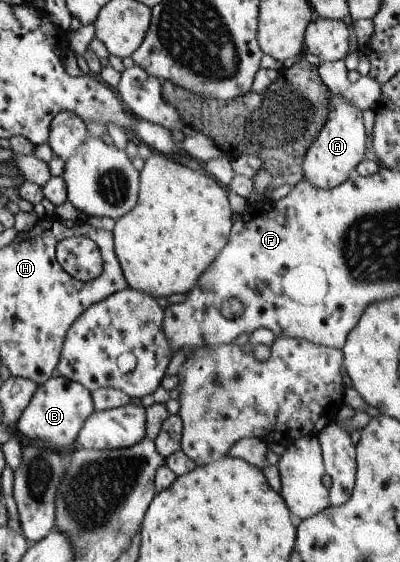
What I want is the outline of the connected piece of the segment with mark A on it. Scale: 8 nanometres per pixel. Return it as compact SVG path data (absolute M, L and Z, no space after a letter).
M330 95L327 118L314 141L308 146L301 163L303 177L314 187L327 190L340 185L349 173L362 161L366 149L366 137L362 126L362 112L344 96Z

